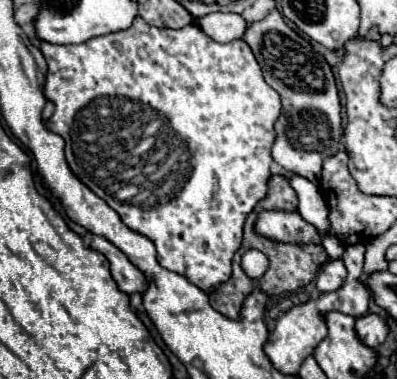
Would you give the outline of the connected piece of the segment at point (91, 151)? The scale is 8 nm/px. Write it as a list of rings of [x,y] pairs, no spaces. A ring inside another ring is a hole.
[[[135,18],[131,28],[97,36],[83,44],[57,46],[41,42],[39,48],[49,64],[43,94],[55,104],[47,126],[51,132],[63,136],[71,172],[91,192],[103,198],[131,230],[147,236],[155,244],[157,262],[163,268],[183,274],[205,292],[229,280],[229,264],[239,250],[245,218],[267,194],[275,120],[281,108],[279,94],[263,80],[263,72],[249,44],[245,40],[219,44],[197,24],[171,30],[155,28],[143,18]],[[163,118],[167,118],[173,132],[187,144],[187,162],[167,160],[165,154],[161,160],[159,150],[153,154],[137,154],[139,140],[155,134]]]

